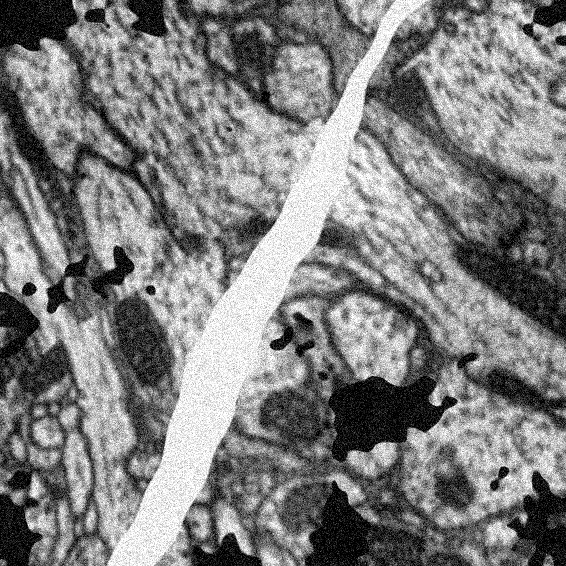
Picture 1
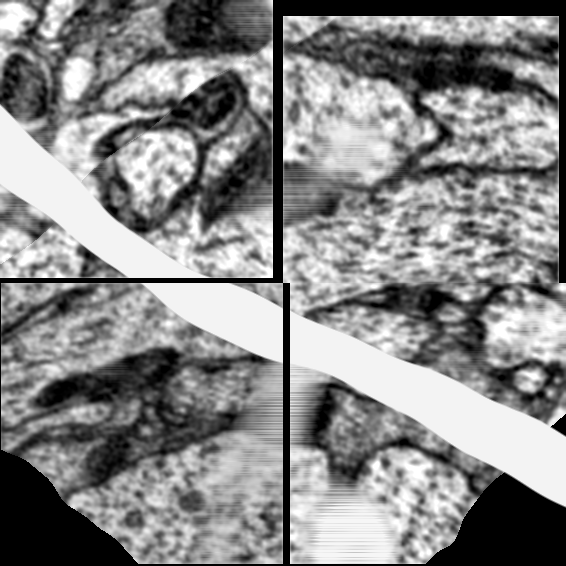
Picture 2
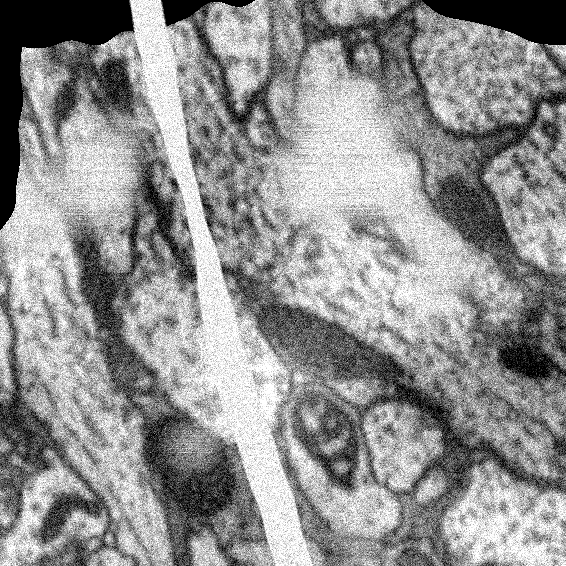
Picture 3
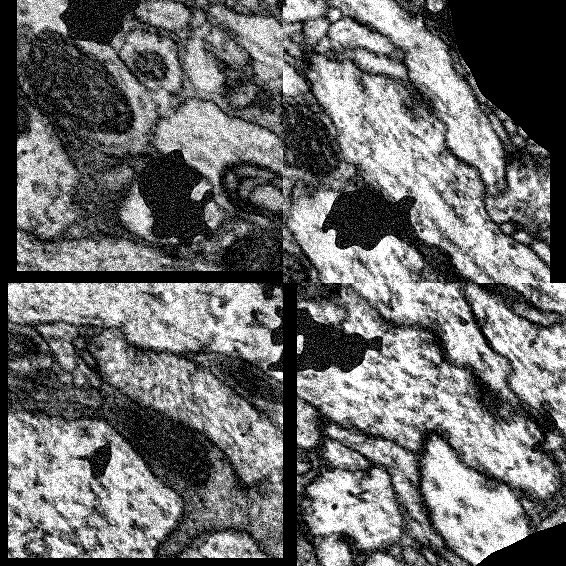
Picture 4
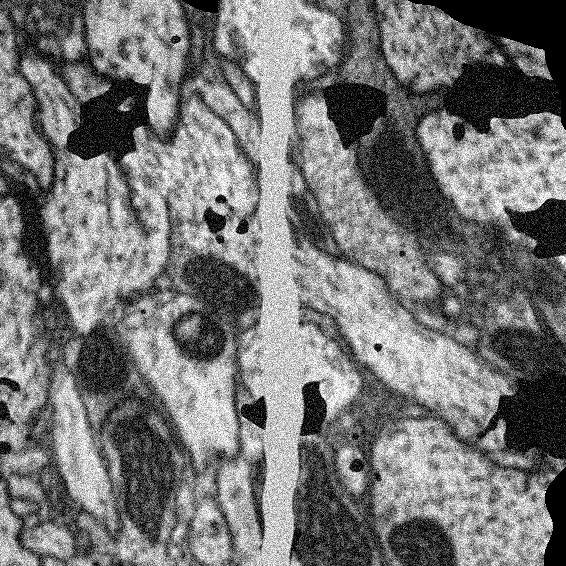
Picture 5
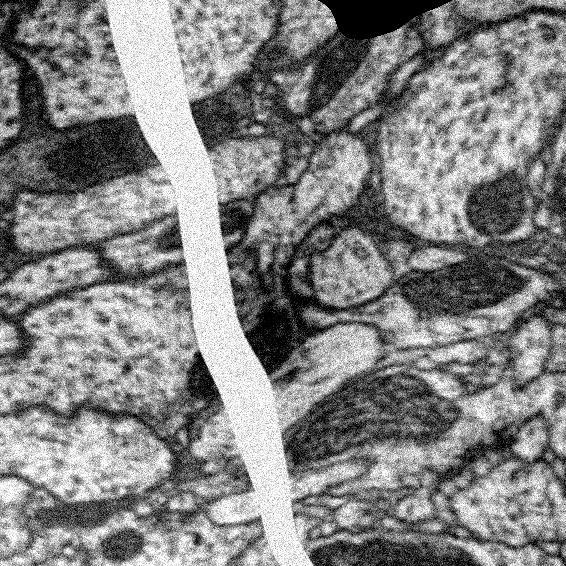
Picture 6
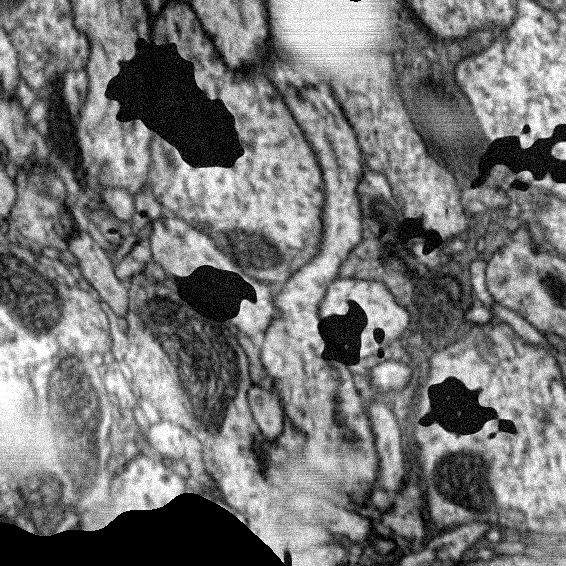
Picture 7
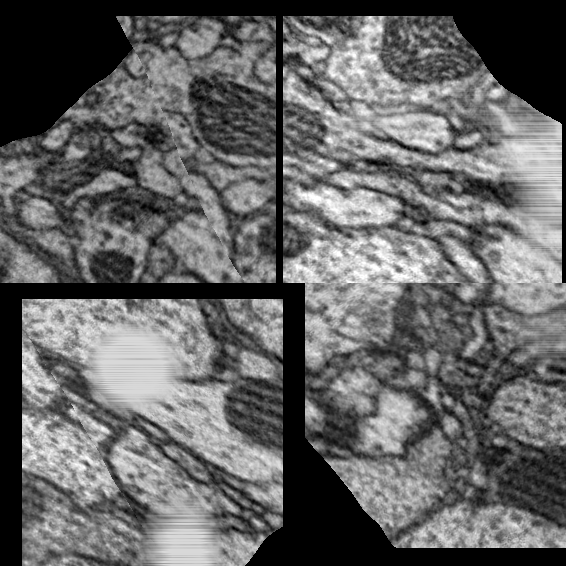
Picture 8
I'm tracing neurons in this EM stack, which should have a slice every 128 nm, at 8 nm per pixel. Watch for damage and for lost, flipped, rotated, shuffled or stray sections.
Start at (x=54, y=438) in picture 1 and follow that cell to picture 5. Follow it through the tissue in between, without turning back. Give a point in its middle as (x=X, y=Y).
(x=46, y=540)

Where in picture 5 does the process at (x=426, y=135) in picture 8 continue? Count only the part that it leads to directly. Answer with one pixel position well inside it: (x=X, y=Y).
(x=76, y=450)

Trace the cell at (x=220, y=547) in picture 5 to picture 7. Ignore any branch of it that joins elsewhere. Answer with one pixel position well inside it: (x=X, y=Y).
(x=266, y=407)

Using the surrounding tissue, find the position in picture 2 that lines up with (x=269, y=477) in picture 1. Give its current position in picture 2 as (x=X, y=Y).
(x=56, y=60)

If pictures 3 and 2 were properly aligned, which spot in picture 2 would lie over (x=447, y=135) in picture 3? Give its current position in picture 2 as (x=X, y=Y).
(x=372, y=445)

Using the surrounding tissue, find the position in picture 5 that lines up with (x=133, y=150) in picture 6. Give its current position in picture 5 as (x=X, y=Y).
(x=404, y=194)

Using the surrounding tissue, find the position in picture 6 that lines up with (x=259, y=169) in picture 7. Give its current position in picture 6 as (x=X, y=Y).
(x=141, y=345)

